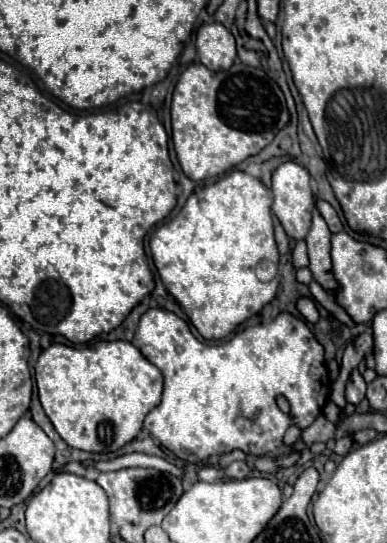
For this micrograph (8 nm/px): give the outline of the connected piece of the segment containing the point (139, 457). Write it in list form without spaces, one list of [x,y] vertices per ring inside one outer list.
[[[131,453],[112,460],[98,461],[95,463],[95,467],[99,472],[115,471],[122,468],[129,467],[144,467],[155,468],[161,473],[171,473],[175,476],[180,476],[183,471],[171,463],[168,463],[163,458],[158,456],[151,456],[142,453]]]

